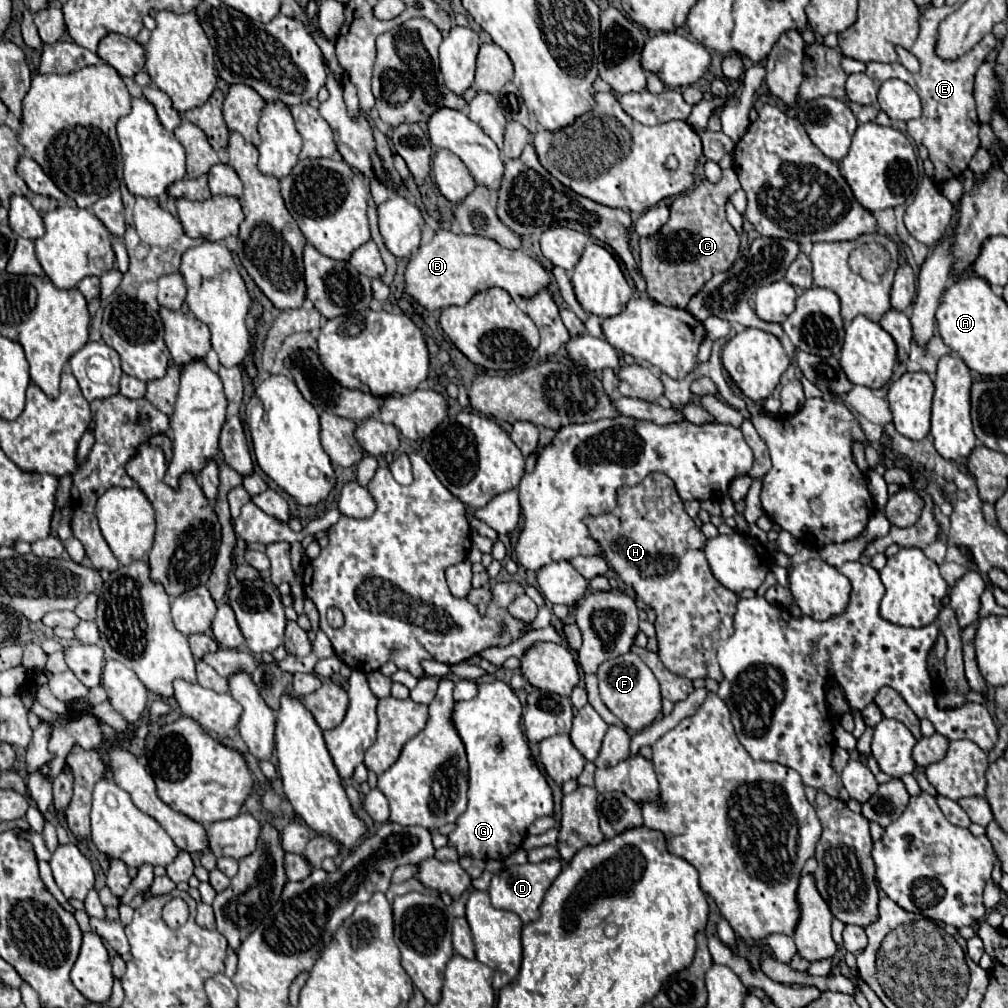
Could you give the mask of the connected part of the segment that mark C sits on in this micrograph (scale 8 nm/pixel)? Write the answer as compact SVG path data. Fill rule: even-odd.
M727 168L717 184L703 178L695 188L669 206L669 220L657 234L641 238L641 274L647 282L649 296L663 306L685 308L689 298L715 274L733 266L739 252L739 236L725 218L725 204L729 196L741 188L737 174Z

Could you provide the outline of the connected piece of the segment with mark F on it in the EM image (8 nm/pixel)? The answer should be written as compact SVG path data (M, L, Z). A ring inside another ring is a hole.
M633 652L611 658L599 666L599 692L603 704L633 732L641 732L661 716L659 682L647 664Z

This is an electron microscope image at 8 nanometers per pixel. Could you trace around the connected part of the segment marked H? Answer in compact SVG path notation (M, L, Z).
M651 472L637 486L617 494L617 508L603 516L587 516L589 534L601 544L607 564L631 584L637 596L657 612L655 630L663 664L689 680L723 680L717 652L723 638L731 636L731 618L737 594L721 586L705 560L705 536L683 510L683 502L671 478Z

